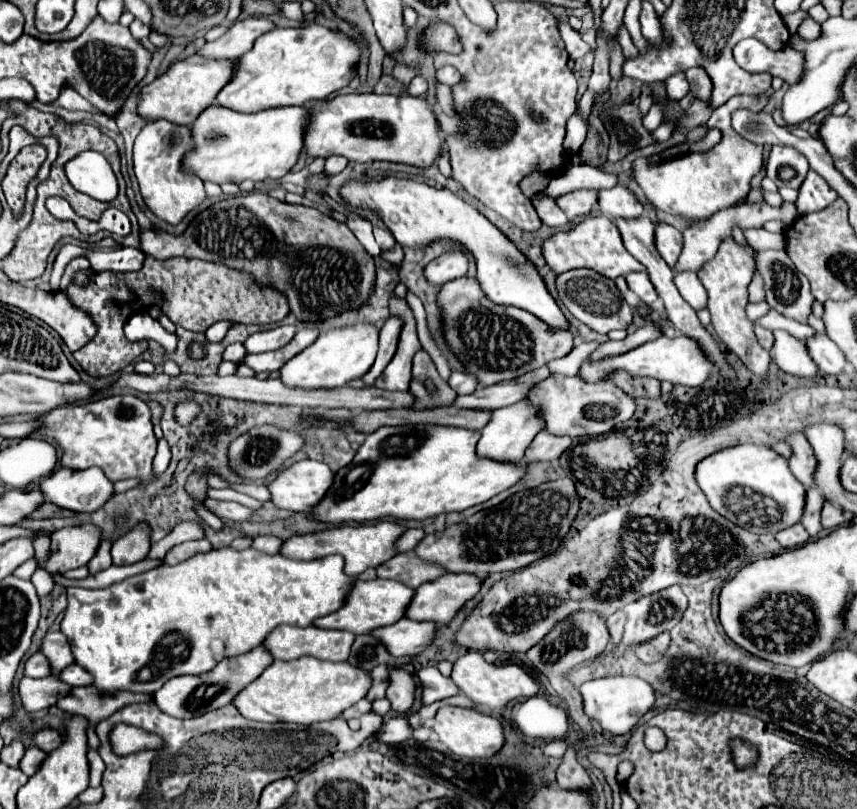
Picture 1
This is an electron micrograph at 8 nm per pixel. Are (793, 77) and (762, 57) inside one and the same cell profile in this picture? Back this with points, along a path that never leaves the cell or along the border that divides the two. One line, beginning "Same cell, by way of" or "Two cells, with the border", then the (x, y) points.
Same cell, by way of (782, 62)

